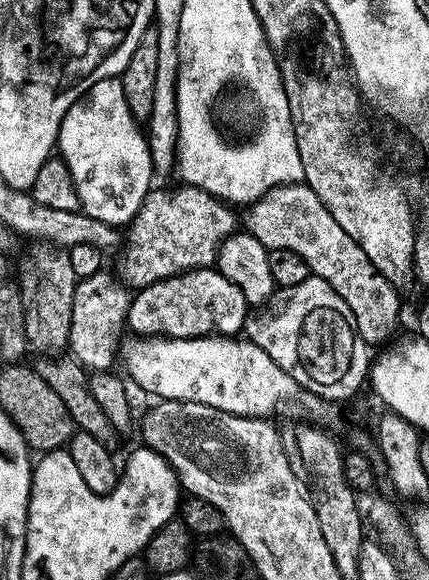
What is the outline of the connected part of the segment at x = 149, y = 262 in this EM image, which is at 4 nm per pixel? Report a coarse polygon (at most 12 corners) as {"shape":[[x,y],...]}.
{"shape":[[152,188],[127,227],[139,290],[215,265],[236,231],[223,199]]}

